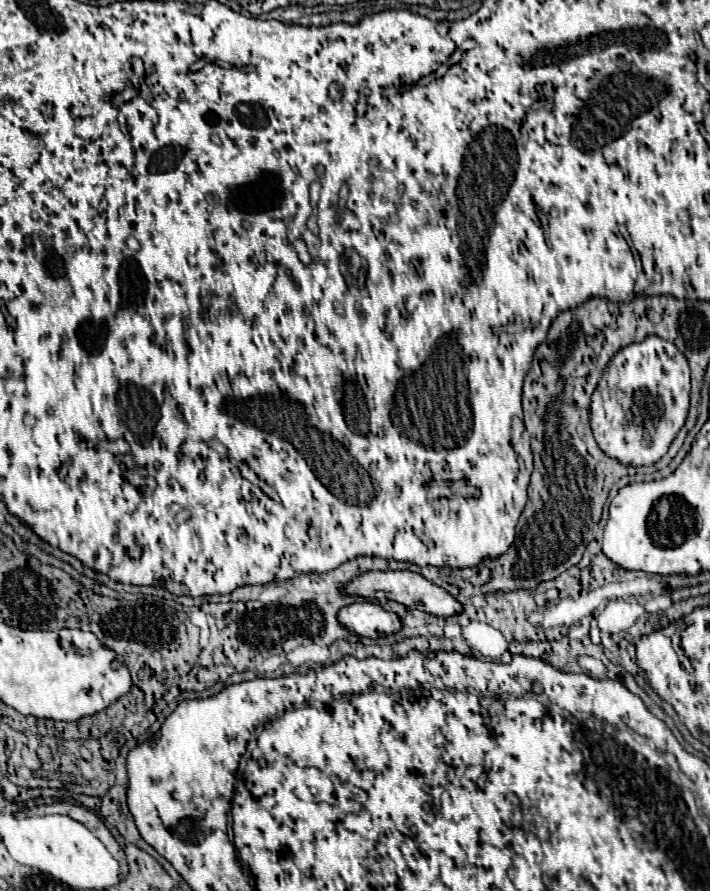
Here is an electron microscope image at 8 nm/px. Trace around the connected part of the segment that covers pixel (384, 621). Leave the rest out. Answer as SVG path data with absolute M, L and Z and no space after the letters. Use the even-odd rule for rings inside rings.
M355 602L339 610L339 624L343 624L349 632L365 638L389 636L399 630L401 622L393 612L383 610L373 602Z

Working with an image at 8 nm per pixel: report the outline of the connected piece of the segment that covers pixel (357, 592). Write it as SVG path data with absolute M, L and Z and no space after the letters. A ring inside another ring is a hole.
M409 570L365 572L363 576L355 576L355 580L351 580L351 584L343 584L343 592L347 592L347 596L361 596L367 600L395 600L407 608L417 608L417 610L423 610L423 612L429 612L435 616L453 616L453 614L461 612L461 604L449 592L431 584L421 574L415 574Z

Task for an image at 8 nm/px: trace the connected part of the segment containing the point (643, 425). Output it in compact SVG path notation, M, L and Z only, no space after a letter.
M650 335L643 342L621 348L603 370L603 376L591 396L591 430L603 454L625 466L651 466L667 454L671 442L685 426L691 400L691 368L687 358L673 342Z

